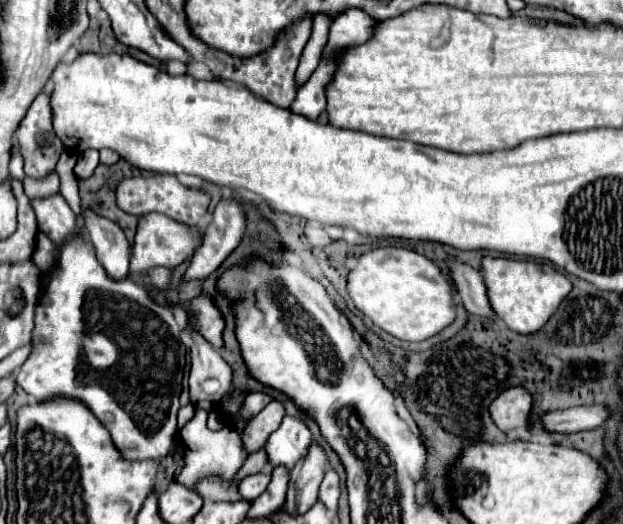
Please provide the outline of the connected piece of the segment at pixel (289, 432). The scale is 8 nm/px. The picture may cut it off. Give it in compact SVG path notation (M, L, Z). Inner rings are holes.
M285 416L283 424L269 436L265 444L265 450L269 452L269 468L275 468L279 464L293 468L293 464L305 454L309 440L309 426L297 416Z

